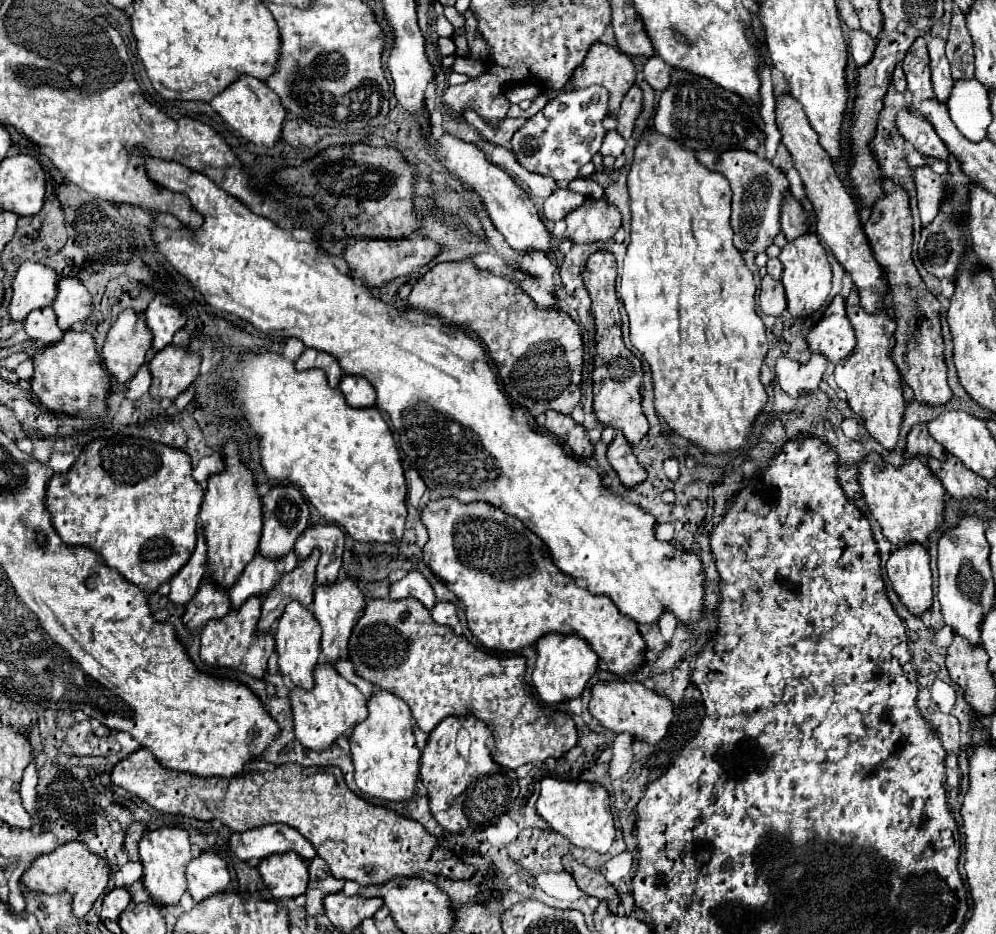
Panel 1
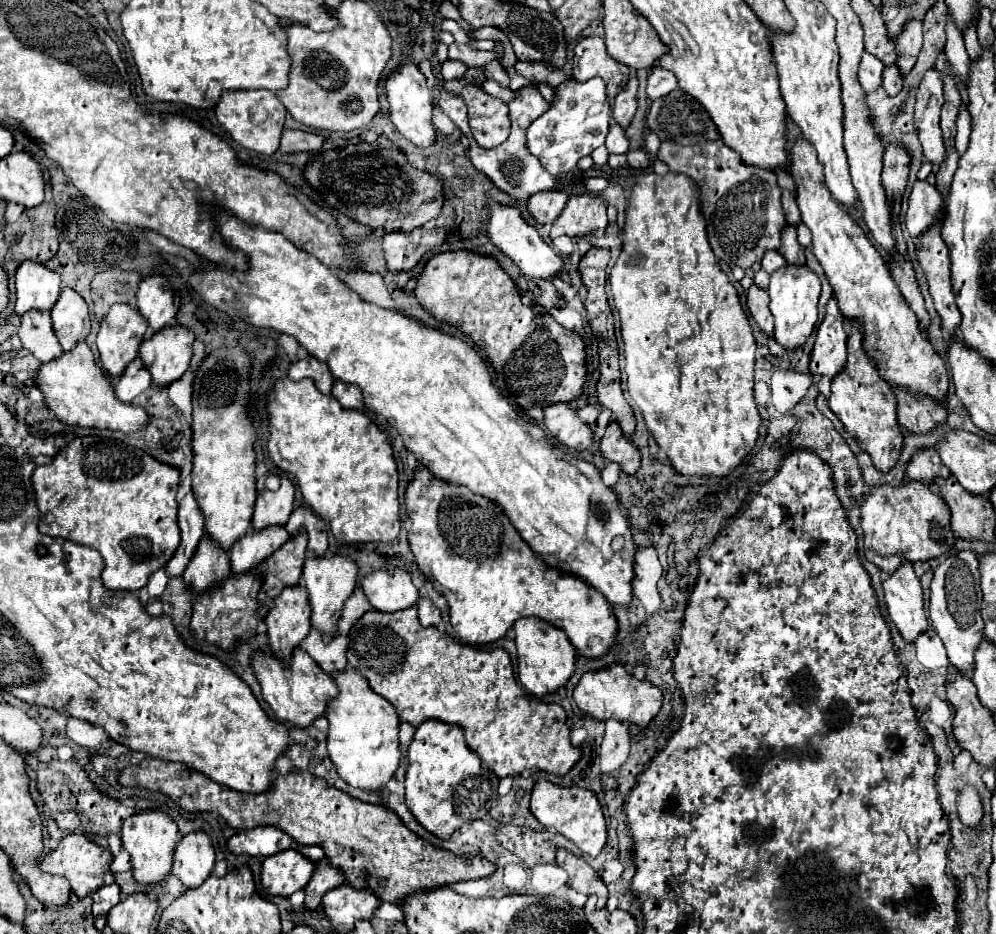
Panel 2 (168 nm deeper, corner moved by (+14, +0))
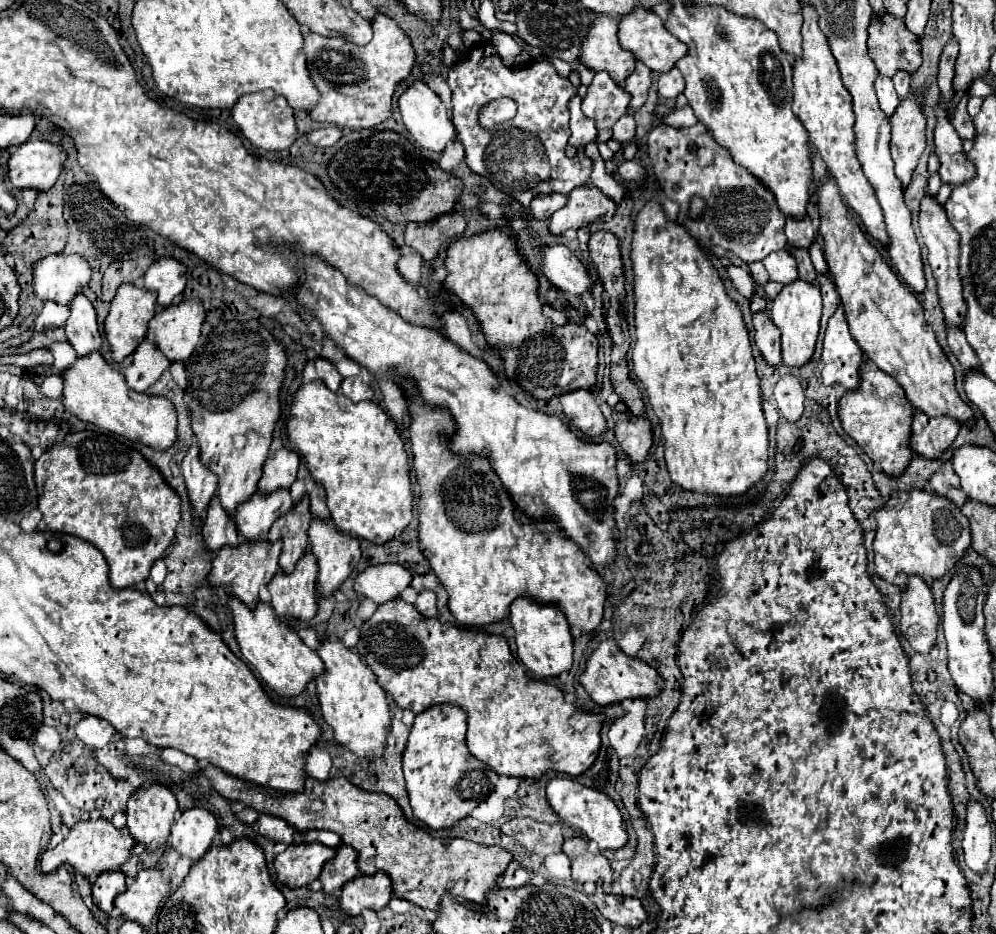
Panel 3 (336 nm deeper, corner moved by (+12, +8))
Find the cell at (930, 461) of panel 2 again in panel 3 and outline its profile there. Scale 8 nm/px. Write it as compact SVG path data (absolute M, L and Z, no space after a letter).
M944 463L944 465L930 477L928 487L930 487L936 495L946 495L948 487L960 489L960 479L958 479L956 471L952 469L952 463Z

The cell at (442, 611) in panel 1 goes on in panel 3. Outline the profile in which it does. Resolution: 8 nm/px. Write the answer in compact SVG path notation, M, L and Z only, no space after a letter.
M422 591L422 593L418 593L418 599L416 599L414 605L416 605L416 609L418 609L424 617L438 617L434 591Z

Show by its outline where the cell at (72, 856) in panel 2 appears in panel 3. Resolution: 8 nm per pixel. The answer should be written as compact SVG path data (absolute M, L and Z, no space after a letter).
M88 819L88 821L78 821L68 837L54 849L48 849L44 855L42 855L42 871L44 873L50 873L54 869L58 869L60 865L64 863L70 863L78 873L82 873L84 877L90 877L90 875L100 875L104 871L114 871L114 869L120 869L120 865L124 865L128 859L130 859L130 851L132 847L136 845L134 837L128 833L126 827L122 829L116 829L108 819Z

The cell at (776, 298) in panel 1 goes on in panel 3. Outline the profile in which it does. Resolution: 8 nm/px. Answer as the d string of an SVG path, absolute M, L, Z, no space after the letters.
M768 311L762 313L754 313L754 343L758 347L758 351L762 353L764 361L768 365L780 365L782 363L782 355L780 355L780 335L778 335L778 327L774 327L774 323L770 323L768 319Z

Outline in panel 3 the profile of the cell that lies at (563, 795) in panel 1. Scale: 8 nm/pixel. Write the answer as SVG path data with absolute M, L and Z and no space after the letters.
M568 777L552 779L546 785L546 793L548 793L548 803L558 813L558 817L564 823L576 825L588 839L596 841L600 851L604 851L604 849L620 849L620 847L624 847L628 843L624 817L622 817L620 809L616 807L616 803L606 793L602 793L598 789L584 787L578 781L572 781Z

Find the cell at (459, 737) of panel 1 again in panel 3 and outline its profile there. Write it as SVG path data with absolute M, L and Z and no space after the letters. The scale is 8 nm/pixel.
M434 705L416 715L402 753L402 769L416 819L430 829L452 827L494 791L498 775L474 759L466 747L466 711L456 705Z

